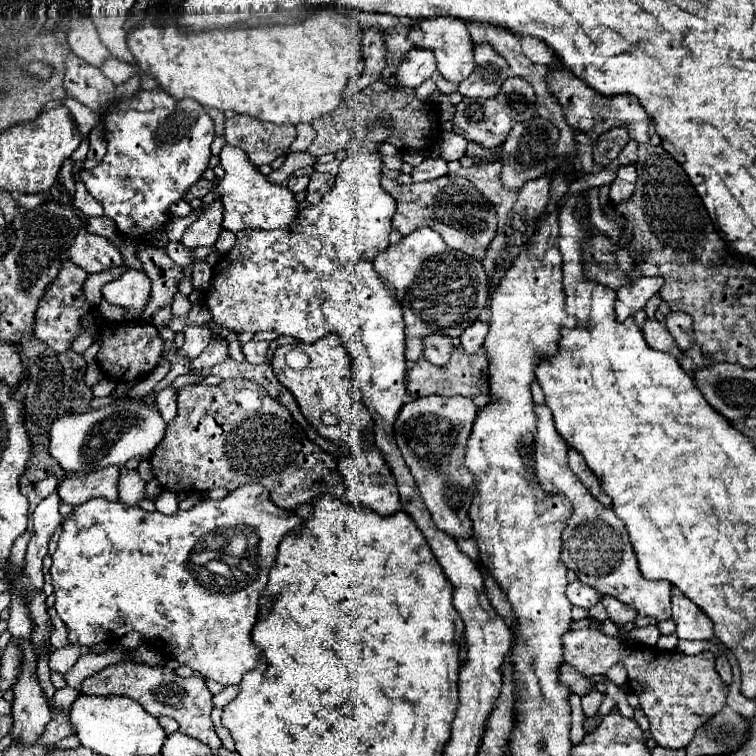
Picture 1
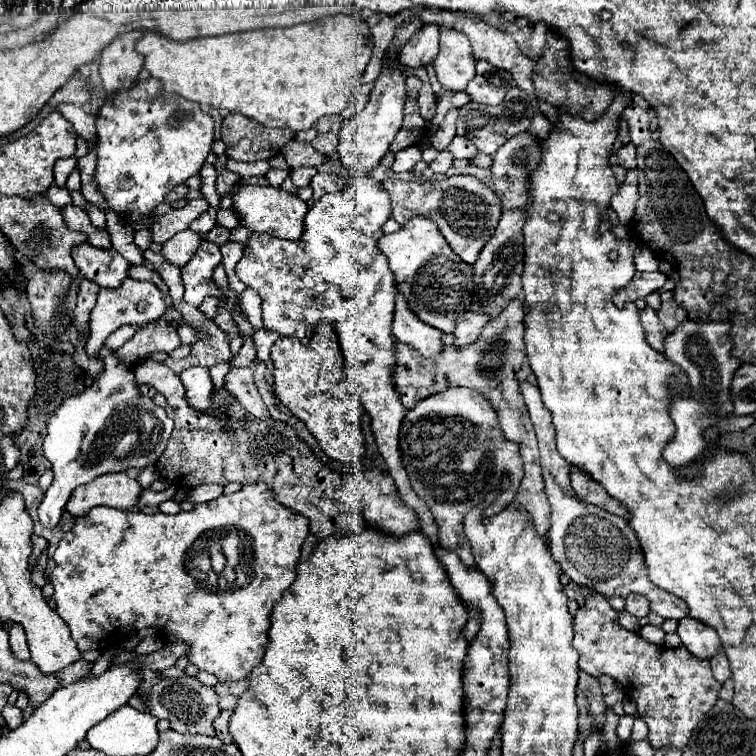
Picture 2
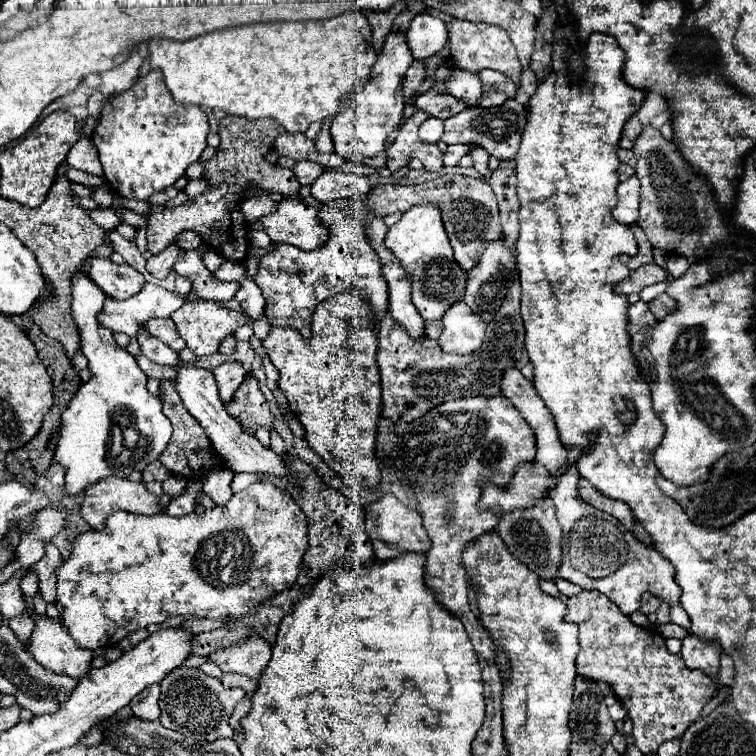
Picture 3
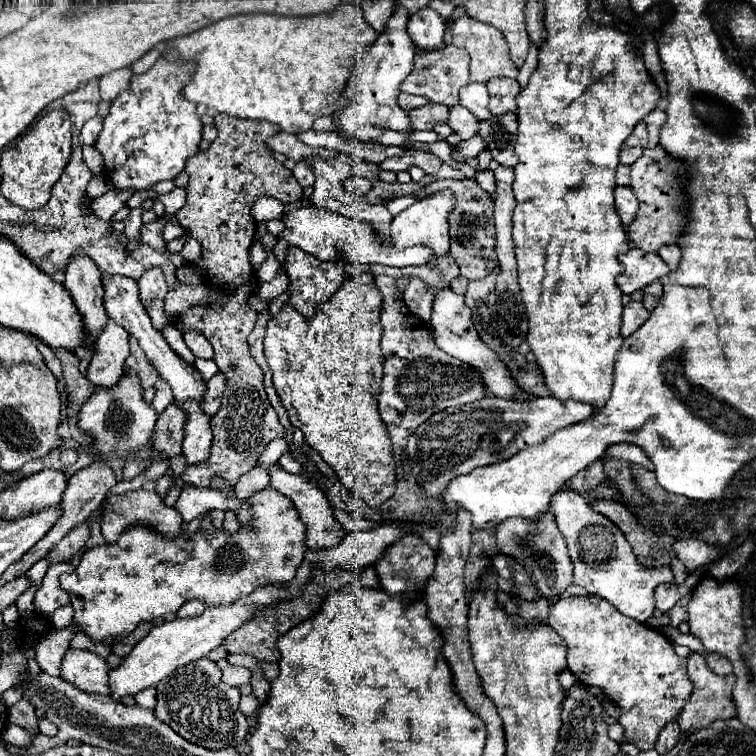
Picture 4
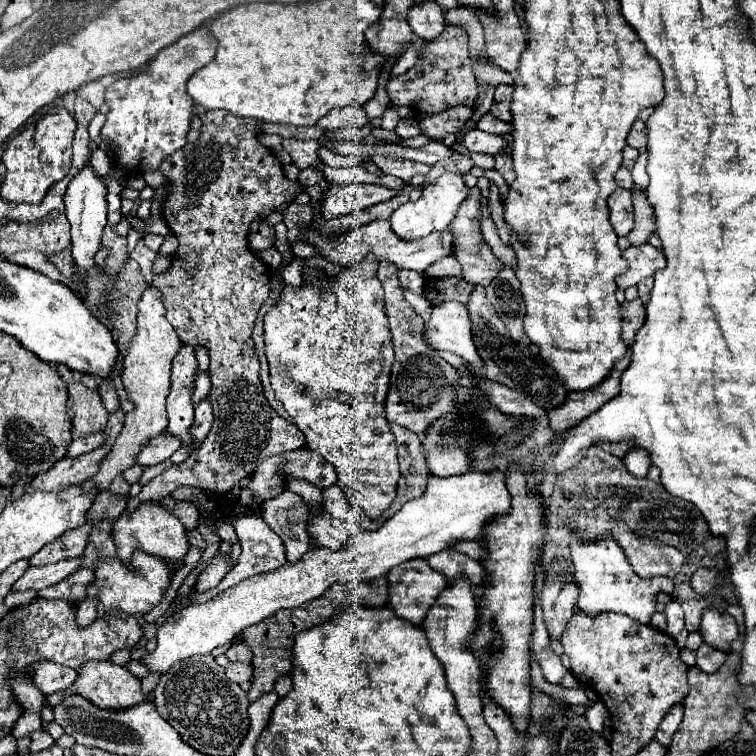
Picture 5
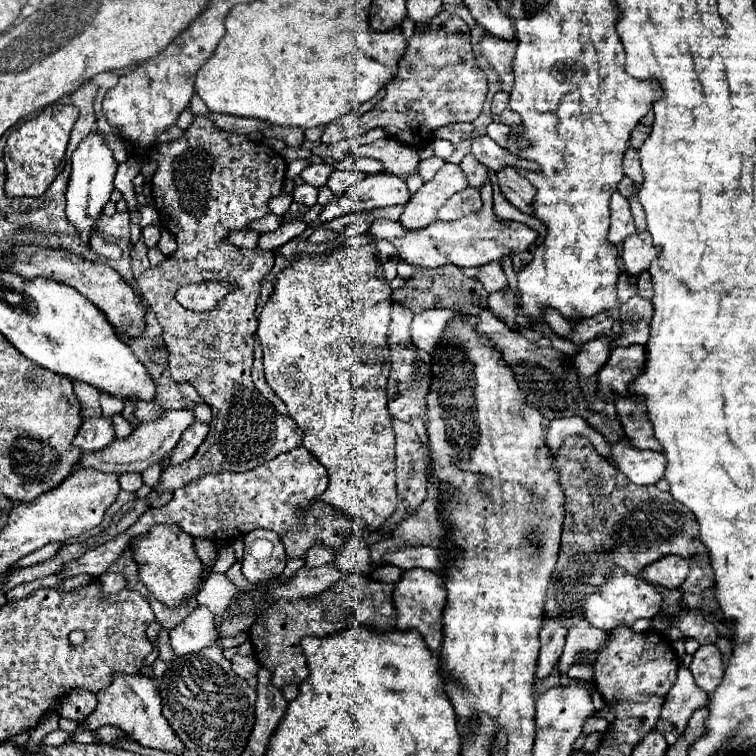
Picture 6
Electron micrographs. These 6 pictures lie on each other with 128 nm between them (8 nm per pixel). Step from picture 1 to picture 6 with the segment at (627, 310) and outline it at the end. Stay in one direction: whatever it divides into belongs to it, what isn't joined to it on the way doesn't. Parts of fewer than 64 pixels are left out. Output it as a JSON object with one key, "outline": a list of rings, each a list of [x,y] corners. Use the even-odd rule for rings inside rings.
{"outline":[[[636,232],[628,236],[622,244],[624,248],[624,264],[628,276],[638,276],[640,272],[648,270],[650,262],[660,254],[660,250],[652,244],[652,238],[648,232]]]}

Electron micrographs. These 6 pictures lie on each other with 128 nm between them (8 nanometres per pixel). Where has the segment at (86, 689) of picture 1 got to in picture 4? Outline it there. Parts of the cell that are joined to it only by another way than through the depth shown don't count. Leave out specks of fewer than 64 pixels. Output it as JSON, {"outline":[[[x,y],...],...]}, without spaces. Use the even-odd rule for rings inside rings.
{"outline":[[[200,658],[188,664],[186,674],[174,674],[172,678],[162,680],[156,686],[158,694],[154,714],[192,744],[212,750],[240,746],[244,742],[244,736],[248,736],[250,728],[248,720],[244,720],[244,714],[238,710],[240,690],[224,684],[220,676],[222,676],[220,668],[210,658]],[[178,682],[182,682],[182,686],[186,688],[184,692],[178,690]]]}

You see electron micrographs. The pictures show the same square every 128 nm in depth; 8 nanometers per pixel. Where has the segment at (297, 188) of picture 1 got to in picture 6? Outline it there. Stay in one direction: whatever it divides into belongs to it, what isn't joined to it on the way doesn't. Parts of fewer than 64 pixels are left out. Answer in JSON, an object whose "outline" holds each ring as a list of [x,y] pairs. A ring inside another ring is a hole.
{"outline":[[[320,162],[320,164],[308,164],[308,168],[300,176],[302,176],[304,182],[320,188],[320,186],[324,186],[328,182],[332,172],[334,172],[334,166],[328,166],[328,164]]]}

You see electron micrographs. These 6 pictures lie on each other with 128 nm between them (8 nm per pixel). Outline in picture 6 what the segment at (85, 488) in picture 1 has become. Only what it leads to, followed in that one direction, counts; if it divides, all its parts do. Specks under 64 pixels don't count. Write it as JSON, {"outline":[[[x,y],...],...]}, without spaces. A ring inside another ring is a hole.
{"outline":[[[152,526],[148,534],[136,538],[132,552],[140,568],[140,580],[158,602],[168,608],[186,606],[190,602],[190,598],[198,590],[198,584],[202,582],[204,570],[202,560],[194,552],[192,536],[182,532],[178,526]]]}

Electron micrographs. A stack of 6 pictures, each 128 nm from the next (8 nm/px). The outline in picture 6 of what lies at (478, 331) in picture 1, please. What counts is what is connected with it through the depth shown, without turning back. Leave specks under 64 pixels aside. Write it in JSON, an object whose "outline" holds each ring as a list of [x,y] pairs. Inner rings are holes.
{"outline":[[[424,310],[420,314],[414,314],[412,326],[410,326],[410,336],[412,336],[412,344],[418,350],[424,352],[434,352],[438,340],[442,338],[442,334],[448,328],[448,322],[456,316],[454,310]]]}

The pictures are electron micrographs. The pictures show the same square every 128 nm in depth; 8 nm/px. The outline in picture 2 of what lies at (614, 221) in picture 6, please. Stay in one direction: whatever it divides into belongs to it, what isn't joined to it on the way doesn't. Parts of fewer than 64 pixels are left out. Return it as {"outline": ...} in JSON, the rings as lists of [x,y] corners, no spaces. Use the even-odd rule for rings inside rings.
{"outline":[[[628,170],[626,180],[620,184],[618,192],[612,196],[610,206],[618,214],[618,220],[622,224],[628,224],[632,222],[636,202],[638,202],[638,178],[636,178],[636,170]]]}

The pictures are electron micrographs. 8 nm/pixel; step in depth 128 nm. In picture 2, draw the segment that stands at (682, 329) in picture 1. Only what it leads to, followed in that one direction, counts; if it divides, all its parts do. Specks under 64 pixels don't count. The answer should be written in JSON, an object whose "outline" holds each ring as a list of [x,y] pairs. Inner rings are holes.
{"outline":[[[668,300],[668,302],[662,302],[662,306],[658,310],[658,318],[666,326],[666,330],[672,332],[678,324],[682,324],[688,318],[688,314],[682,306],[676,304],[676,300]]]}

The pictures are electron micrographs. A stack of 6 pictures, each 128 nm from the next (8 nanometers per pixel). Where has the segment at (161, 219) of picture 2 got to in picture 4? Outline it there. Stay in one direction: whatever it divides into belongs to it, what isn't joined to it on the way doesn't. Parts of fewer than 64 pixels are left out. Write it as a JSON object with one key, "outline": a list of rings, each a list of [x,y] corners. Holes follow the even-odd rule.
{"outline":[[[216,114],[214,126],[218,130],[218,136],[210,144],[210,148],[200,150],[200,152],[196,152],[196,156],[188,158],[186,174],[190,176],[190,180],[186,184],[186,204],[174,214],[174,218],[192,238],[196,238],[200,242],[202,256],[192,266],[196,270],[204,272],[204,274],[200,274],[200,278],[206,286],[222,292],[222,302],[192,306],[186,314],[178,316],[178,322],[174,322],[174,324],[180,332],[200,330],[208,338],[208,342],[214,348],[214,362],[216,362],[218,370],[226,376],[228,384],[224,388],[220,410],[210,420],[212,434],[214,434],[210,456],[208,456],[208,460],[200,462],[200,464],[186,466],[186,470],[182,472],[182,480],[184,480],[184,484],[192,482],[192,486],[210,488],[212,478],[222,478],[230,484],[230,488],[234,488],[238,478],[254,468],[254,464],[262,456],[266,444],[274,438],[286,438],[286,434],[288,434],[280,426],[276,410],[270,406],[270,400],[268,400],[268,396],[264,392],[264,384],[262,384],[262,370],[250,356],[250,348],[246,342],[248,334],[252,332],[252,328],[258,320],[258,312],[250,308],[250,298],[258,292],[258,286],[260,286],[256,270],[250,264],[250,246],[254,242],[254,230],[256,230],[250,208],[256,202],[256,198],[260,198],[260,196],[272,196],[272,198],[280,200],[282,204],[294,204],[302,198],[302,186],[294,180],[292,170],[288,170],[284,164],[274,160],[274,156],[272,156],[274,152],[266,146],[266,140],[270,136],[278,134],[280,126],[270,124],[266,120],[242,120],[236,116],[228,116],[228,114]]]}

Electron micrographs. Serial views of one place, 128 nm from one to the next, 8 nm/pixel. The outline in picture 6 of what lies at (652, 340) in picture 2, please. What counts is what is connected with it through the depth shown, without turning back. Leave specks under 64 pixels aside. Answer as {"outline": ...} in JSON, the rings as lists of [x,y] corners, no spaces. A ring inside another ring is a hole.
{"outline":[[[634,296],[620,306],[620,324],[624,334],[614,340],[614,346],[632,346],[648,342],[648,324],[652,320],[652,302]]]}

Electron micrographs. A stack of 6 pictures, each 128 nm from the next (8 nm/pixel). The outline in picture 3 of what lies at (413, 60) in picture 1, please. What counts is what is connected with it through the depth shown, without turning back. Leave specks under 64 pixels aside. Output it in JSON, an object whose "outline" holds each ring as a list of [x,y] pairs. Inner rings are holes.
{"outline":[[[418,14],[406,30],[406,44],[416,60],[426,60],[438,54],[448,40],[446,24],[430,14]]]}

